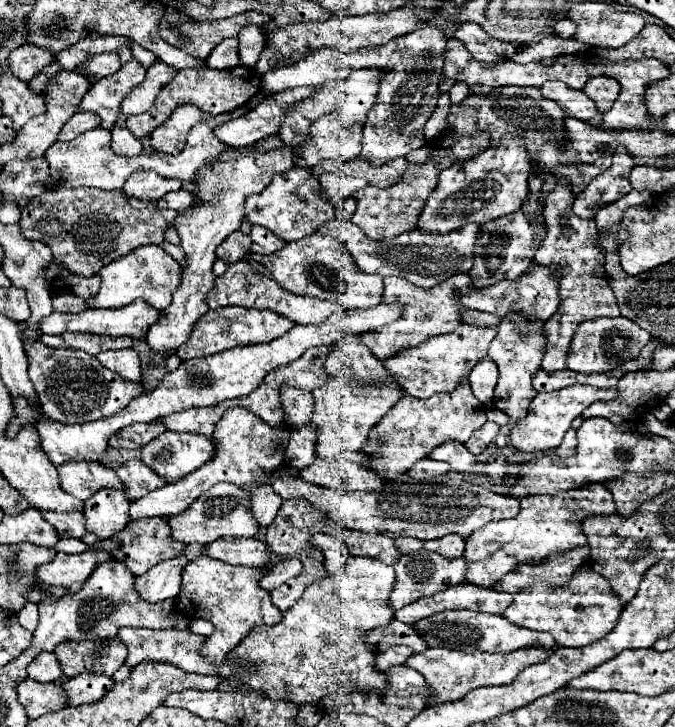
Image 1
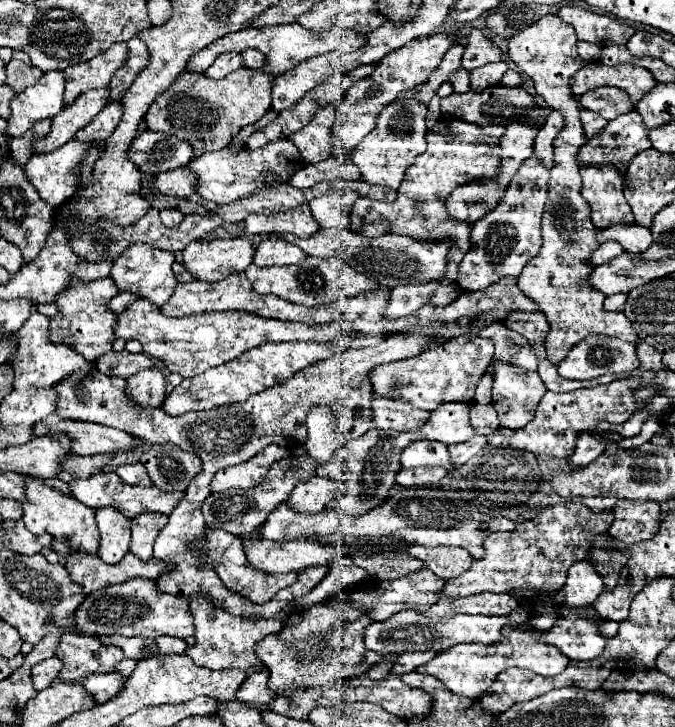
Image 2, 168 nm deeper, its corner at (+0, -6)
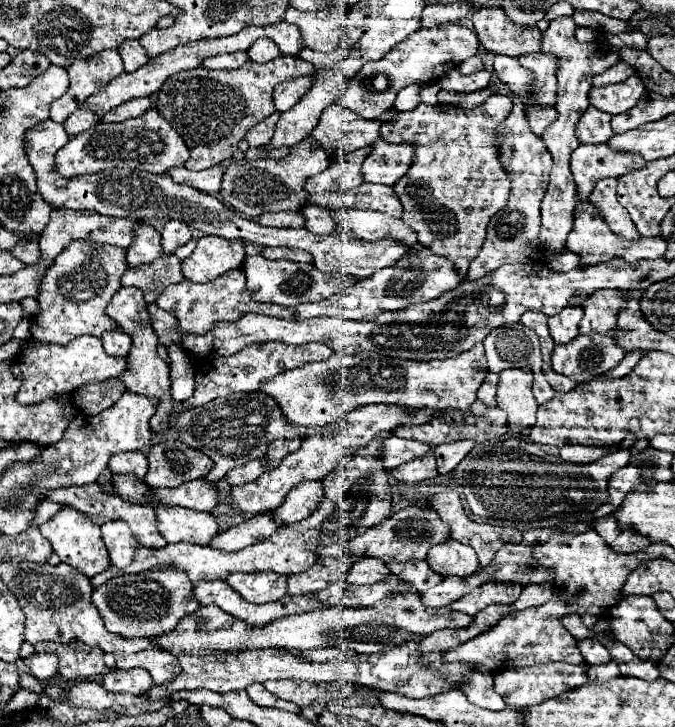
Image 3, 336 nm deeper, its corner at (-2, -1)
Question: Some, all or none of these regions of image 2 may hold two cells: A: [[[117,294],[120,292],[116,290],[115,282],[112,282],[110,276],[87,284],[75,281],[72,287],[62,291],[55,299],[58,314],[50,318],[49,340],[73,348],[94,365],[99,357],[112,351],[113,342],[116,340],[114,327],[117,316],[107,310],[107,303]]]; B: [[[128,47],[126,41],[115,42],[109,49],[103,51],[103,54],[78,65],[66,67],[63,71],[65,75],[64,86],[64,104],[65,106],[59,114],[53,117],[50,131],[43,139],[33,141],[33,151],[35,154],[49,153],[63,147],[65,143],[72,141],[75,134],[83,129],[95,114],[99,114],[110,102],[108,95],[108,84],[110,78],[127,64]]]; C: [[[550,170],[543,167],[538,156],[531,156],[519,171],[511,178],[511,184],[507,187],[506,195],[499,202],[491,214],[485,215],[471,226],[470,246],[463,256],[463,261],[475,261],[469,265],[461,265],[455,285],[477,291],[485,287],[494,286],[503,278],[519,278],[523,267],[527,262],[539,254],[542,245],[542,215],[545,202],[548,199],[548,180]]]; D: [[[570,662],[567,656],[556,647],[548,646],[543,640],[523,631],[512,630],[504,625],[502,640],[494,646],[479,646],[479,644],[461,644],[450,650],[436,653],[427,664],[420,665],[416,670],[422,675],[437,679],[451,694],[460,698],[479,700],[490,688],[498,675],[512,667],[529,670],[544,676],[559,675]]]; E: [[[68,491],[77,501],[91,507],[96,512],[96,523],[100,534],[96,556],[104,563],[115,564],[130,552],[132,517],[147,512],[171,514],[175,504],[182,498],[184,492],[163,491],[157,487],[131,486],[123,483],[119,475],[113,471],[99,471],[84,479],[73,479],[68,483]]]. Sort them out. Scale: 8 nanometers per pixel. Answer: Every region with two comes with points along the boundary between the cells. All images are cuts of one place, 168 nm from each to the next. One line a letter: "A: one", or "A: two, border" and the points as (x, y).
A: one
B: two, border (107, 88), (100, 87), (86, 90), (65, 105)
C: one
D: one
E: two, border (94, 510), (98, 506), (112, 505), (131, 518)

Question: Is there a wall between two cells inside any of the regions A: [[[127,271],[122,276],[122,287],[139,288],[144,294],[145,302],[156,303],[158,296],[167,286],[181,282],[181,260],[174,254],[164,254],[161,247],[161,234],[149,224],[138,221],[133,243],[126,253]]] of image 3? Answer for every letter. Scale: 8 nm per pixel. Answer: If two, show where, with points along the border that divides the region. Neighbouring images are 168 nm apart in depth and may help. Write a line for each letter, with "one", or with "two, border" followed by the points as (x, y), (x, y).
A: two, border (163, 254), (156, 260), (128, 267)

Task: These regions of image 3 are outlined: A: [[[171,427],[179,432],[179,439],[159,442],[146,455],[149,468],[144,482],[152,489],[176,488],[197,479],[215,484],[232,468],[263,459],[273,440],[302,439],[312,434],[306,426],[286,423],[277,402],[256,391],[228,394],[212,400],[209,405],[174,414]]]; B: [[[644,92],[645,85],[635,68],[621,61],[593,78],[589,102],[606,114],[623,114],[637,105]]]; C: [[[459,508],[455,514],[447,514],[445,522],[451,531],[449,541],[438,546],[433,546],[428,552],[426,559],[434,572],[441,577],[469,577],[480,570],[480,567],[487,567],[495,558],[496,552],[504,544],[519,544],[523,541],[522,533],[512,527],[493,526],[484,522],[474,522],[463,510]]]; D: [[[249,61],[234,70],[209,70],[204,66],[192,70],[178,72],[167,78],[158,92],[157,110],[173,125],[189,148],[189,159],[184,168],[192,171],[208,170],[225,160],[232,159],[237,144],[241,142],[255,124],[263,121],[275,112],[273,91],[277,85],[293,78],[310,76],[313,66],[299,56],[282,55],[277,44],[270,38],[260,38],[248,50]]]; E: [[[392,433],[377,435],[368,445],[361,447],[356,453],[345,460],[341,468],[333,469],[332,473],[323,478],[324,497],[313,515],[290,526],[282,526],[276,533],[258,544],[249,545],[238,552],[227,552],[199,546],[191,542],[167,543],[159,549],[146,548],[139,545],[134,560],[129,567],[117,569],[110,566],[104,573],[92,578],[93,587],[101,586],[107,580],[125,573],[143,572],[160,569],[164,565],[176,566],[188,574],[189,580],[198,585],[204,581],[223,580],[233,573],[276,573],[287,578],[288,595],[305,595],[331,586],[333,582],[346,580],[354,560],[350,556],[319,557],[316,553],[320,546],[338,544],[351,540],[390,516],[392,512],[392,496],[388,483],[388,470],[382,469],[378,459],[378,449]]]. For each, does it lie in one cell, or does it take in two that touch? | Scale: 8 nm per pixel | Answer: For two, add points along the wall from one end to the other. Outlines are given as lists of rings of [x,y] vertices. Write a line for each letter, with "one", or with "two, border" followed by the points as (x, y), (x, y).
A: two, border (179, 439), (189, 446), (202, 451), (213, 463), (212, 468), (204, 478)
B: two, border (635, 75), (629, 75), (618, 82), (598, 86), (592, 85)
C: two, border (450, 539), (452, 538), (468, 545), (476, 554), (480, 566)
D: two, border (281, 55), (265, 63), (249, 59)
E: two, border (319, 558), (308, 568), (298, 573), (293, 573), (287, 578)

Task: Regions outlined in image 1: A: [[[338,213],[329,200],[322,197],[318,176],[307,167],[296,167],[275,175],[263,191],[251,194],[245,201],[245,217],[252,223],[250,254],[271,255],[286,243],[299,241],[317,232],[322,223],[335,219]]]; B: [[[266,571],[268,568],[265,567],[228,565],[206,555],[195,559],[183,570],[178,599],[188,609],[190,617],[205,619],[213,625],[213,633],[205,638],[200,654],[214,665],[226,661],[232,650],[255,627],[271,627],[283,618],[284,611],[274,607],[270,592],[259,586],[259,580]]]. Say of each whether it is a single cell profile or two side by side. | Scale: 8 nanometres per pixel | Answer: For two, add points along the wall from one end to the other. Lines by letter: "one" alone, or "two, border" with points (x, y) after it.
A: two, border (253, 226), (255, 224), (264, 226), (286, 242)
B: one

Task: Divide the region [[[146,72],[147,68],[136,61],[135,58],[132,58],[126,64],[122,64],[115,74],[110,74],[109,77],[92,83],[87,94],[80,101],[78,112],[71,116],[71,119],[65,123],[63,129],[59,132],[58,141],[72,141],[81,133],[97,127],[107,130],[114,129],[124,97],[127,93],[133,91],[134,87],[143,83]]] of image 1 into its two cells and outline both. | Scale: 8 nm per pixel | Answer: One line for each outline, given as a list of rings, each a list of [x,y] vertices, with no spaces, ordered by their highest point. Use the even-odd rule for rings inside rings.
[[[132,58],[115,74],[92,83],[80,101],[78,112],[94,113],[100,117],[100,128],[114,129],[124,97],[143,83],[146,72],[147,68]]]
[[[75,112],[59,132],[58,141],[72,141],[81,133],[100,127],[100,117],[91,112]]]

